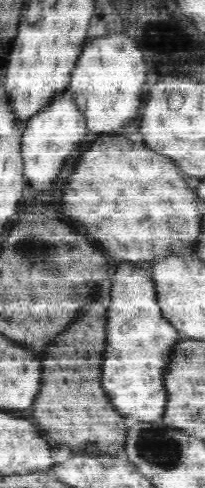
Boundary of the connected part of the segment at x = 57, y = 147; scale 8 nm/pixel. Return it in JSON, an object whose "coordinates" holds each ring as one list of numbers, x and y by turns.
{"coordinates":[[67,89,49,107,45,107,37,115,34,115,22,133,20,144,23,149,23,175,25,181,33,187,37,193,47,193,55,187,57,179,61,177,61,171,67,165,67,159,73,155,81,155,85,137,89,133,87,122,83,113,79,111,73,94]]}

